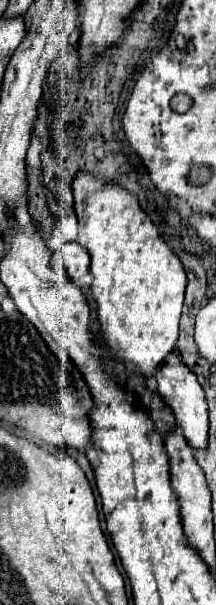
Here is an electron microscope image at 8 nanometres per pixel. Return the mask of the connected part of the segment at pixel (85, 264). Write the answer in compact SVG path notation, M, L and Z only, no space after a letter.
M77 242L66 243L62 250L60 250L64 268L68 272L68 276L76 282L78 278L82 278L84 274L88 274L90 270L90 256L88 250L80 248Z

